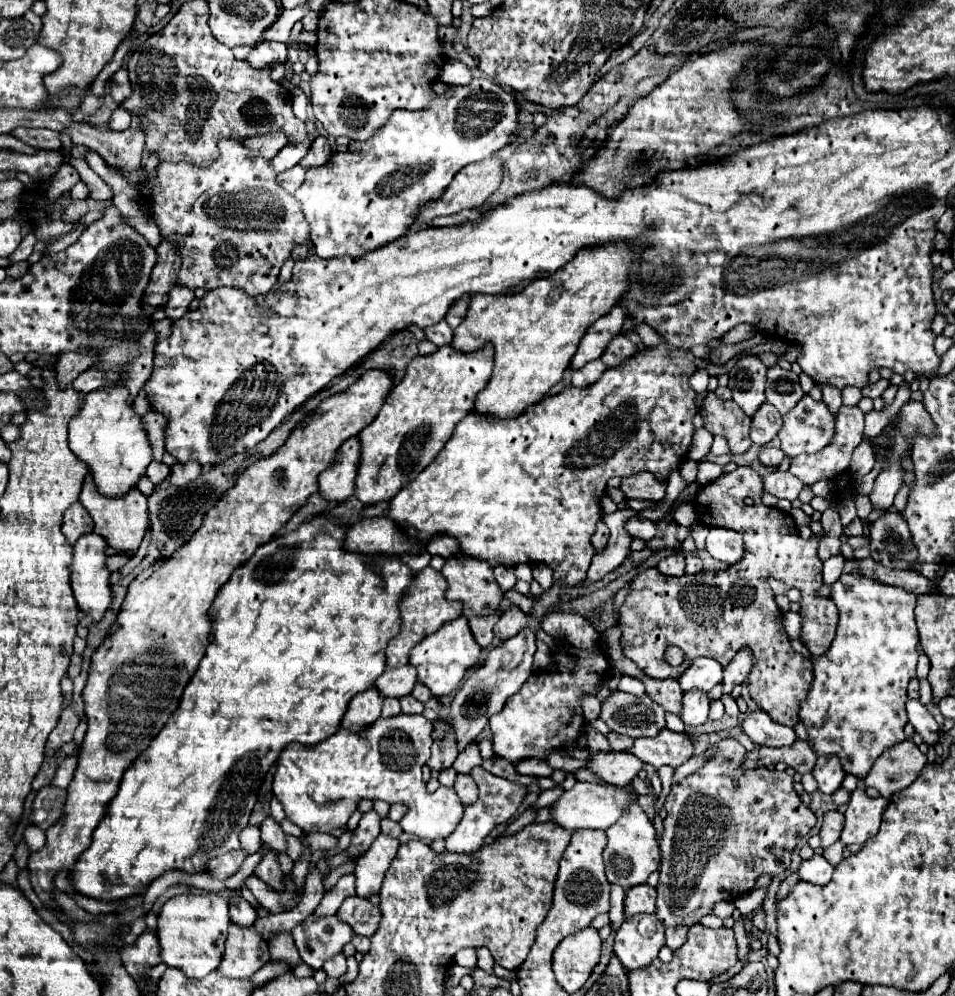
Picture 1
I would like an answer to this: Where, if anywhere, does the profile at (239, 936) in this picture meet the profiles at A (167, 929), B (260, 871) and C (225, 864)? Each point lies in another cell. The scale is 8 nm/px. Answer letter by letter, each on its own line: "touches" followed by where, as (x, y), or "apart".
A: touches (223, 947)
B: apart
C: apart

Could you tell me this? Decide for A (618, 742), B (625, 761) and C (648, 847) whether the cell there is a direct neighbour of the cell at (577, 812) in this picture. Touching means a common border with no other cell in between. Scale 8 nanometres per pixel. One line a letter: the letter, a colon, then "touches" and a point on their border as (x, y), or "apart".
A: apart
B: touches (617, 785)
C: touches (619, 817)

